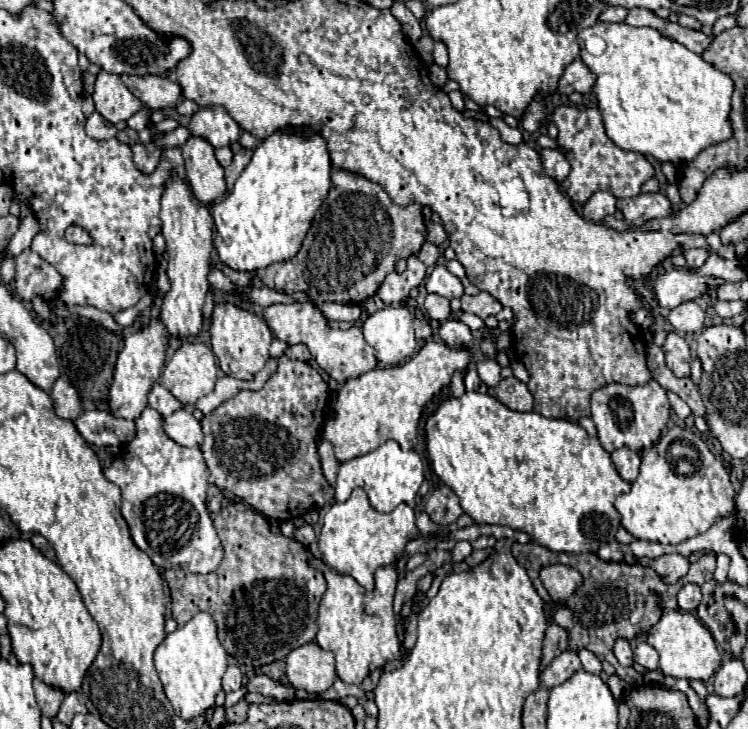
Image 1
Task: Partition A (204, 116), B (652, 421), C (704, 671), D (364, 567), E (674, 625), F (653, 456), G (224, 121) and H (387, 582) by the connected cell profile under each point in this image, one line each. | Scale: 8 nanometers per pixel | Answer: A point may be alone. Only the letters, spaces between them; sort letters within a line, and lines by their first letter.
A G
B
C E
D
F
H

